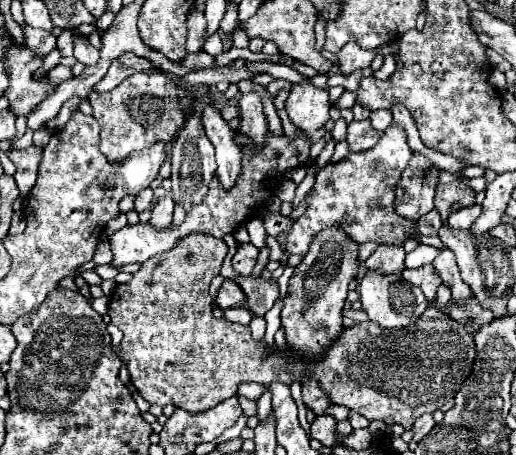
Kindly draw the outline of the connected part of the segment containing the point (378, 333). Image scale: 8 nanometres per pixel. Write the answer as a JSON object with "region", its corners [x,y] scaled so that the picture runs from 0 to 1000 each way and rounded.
{"region":[[[831,675],[816,701],[808,701],[797,719],[781,723],[742,723],[723,705],[688,710],[688,719],[669,723],[657,754],[641,758],[634,771],[634,789],[626,802],[603,807],[626,855],[641,868],[649,890],[669,890],[715,925],[738,921],[746,930],[777,930],[785,943],[797,943],[804,921],[820,908],[847,903],[859,886],[874,881],[882,864],[893,855],[897,837],[913,820],[913,802],[921,793],[921,754],[901,714],[886,710],[847,675]]]}

